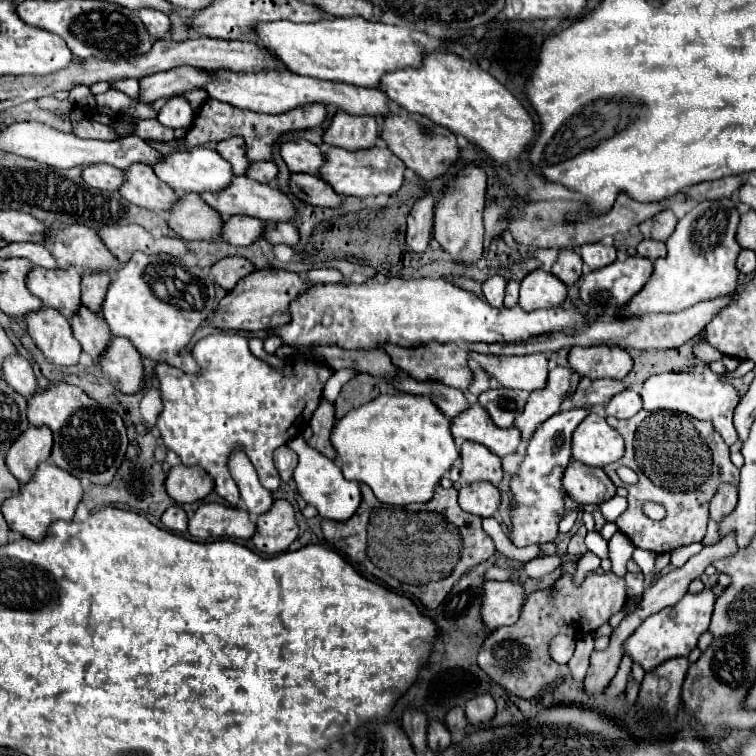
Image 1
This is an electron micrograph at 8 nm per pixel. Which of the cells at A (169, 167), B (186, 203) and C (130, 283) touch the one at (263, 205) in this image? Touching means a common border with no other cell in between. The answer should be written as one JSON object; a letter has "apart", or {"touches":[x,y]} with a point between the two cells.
{"A":{"touches":[220,190]},"B":{"touches":[212,207]},"C":"apart"}

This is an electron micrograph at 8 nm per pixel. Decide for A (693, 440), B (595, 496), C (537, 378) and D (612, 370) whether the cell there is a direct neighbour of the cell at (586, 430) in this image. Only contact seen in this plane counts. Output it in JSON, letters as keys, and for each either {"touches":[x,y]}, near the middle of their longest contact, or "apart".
{"A":{"touches":[623,440]},"B":{"touches":[587,464]},"C":"apart","D":"apart"}

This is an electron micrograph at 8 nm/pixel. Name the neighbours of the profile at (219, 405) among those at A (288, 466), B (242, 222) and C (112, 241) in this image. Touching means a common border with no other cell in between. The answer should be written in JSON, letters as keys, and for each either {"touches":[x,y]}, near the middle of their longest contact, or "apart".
{"A":{"touches":[274,462]},"B":"apart","C":"apart"}

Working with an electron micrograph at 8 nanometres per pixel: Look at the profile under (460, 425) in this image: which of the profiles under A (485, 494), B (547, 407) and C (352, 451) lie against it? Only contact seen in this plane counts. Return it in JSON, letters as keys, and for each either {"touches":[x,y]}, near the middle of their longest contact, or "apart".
{"A":"apart","B":{"touches":[518,430]},"C":{"touches":[451,431]}}

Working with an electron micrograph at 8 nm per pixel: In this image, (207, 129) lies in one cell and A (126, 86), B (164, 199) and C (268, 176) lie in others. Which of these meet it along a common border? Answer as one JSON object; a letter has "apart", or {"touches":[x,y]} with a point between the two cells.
{"A":"apart","B":"apart","C":{"touches":[261,160]}}

